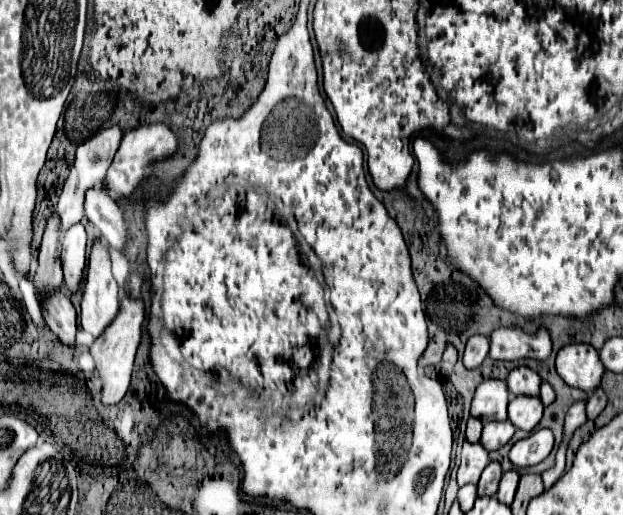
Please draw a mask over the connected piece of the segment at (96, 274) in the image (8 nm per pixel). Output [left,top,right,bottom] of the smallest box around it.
[82,241,118,337]

